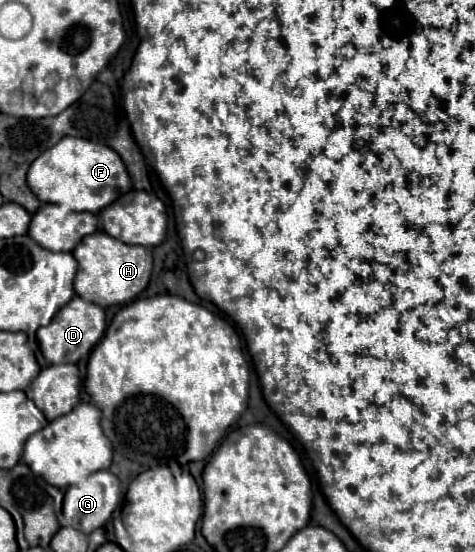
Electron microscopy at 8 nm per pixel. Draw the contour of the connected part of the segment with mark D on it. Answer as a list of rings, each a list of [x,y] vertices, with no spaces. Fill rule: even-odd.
[[[75,296],[63,308],[63,312],[59,310],[53,316],[53,322],[49,322],[49,326],[43,326],[41,330],[37,330],[37,340],[39,340],[39,346],[41,346],[45,360],[49,364],[53,364],[53,362],[73,362],[73,364],[77,364],[81,358],[89,356],[93,346],[101,340],[105,328],[107,328],[105,310],[97,304],[85,302],[83,298]]]

